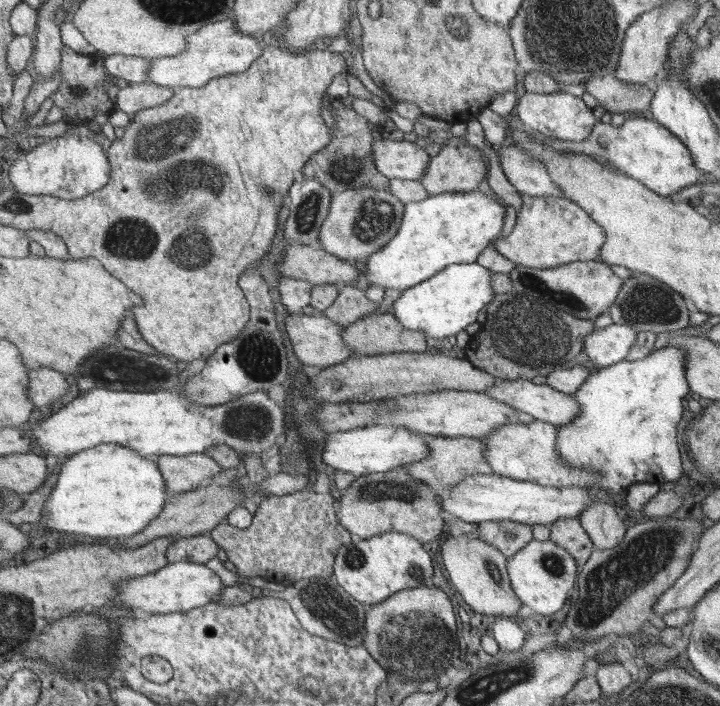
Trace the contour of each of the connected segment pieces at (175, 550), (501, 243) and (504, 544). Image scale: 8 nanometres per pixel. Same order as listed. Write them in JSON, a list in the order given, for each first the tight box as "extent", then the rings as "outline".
[{"extent":[167,534,219,563],"outline":[[[207,534],[193,537],[176,538],[169,546],[167,558],[169,562],[206,563],[216,558],[219,546]]]},{"extent":[495,193,606,269],"outline":[[[520,193],[523,202],[520,214],[517,213],[517,223],[512,233],[502,239],[495,238],[496,250],[516,265],[526,268],[542,269],[556,268],[576,261],[599,260],[601,248],[606,242],[605,230],[578,203],[560,196],[530,196]]]},{"extent":[475,520,533,560],"outline":[[[512,520],[484,521],[478,524],[475,535],[501,549],[509,560],[533,540],[533,527]]]}]

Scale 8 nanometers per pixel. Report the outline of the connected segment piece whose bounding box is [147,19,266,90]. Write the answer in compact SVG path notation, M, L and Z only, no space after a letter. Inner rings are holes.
M224 19L209 23L199 28L194 34L186 37L187 48L184 52L176 56L162 57L151 59L151 65L147 72L147 80L152 81L160 86L178 89L182 87L200 88L212 81L213 78L223 77L236 73L244 73L250 68L250 65L261 56L264 46L260 45L260 41L254 35L244 34L235 26L234 21Z

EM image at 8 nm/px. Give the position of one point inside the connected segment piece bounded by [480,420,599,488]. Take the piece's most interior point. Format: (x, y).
(526, 452)

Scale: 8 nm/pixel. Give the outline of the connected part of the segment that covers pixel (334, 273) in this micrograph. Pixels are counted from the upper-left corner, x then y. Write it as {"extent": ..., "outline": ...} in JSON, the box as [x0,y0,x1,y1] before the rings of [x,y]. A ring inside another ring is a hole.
{"extent":[277,243,362,284],"outline":[[[289,243],[285,255],[277,266],[284,277],[305,280],[310,284],[355,284],[362,279],[360,270],[325,249]]]}

